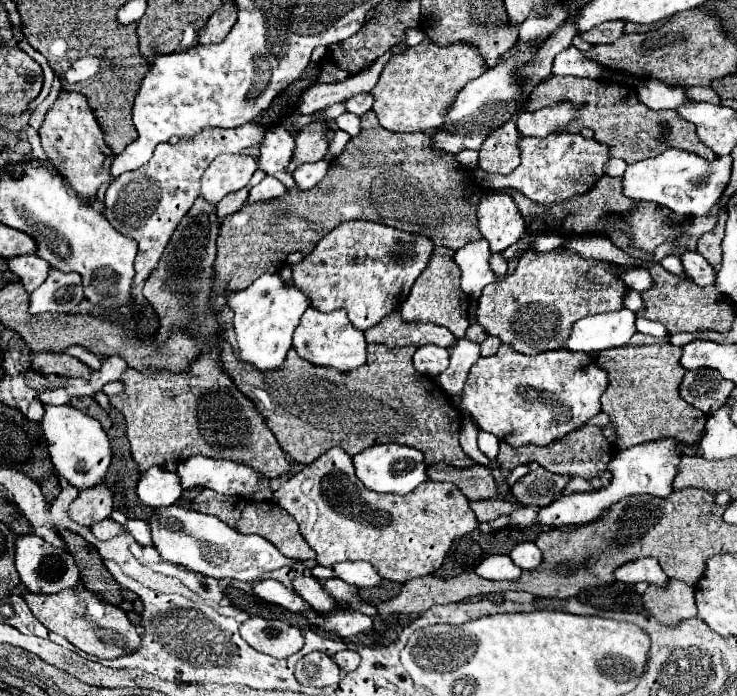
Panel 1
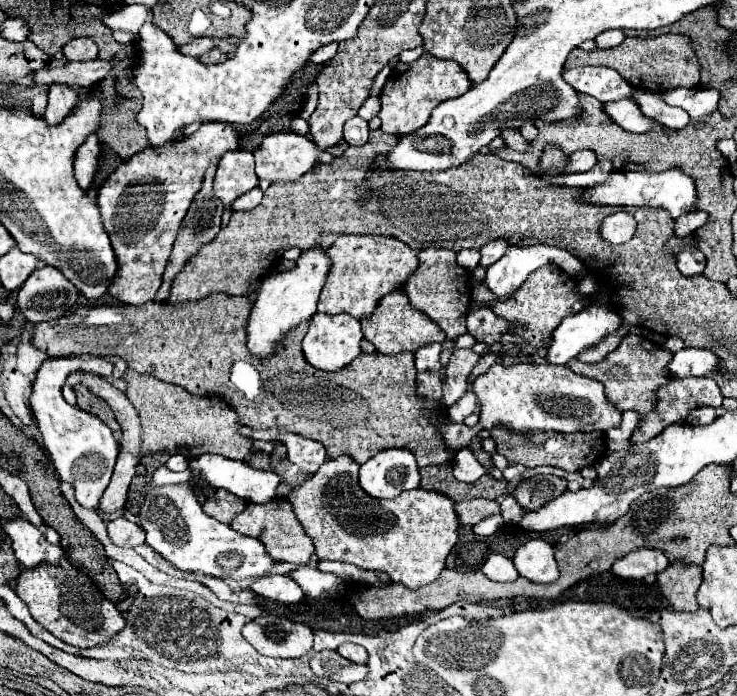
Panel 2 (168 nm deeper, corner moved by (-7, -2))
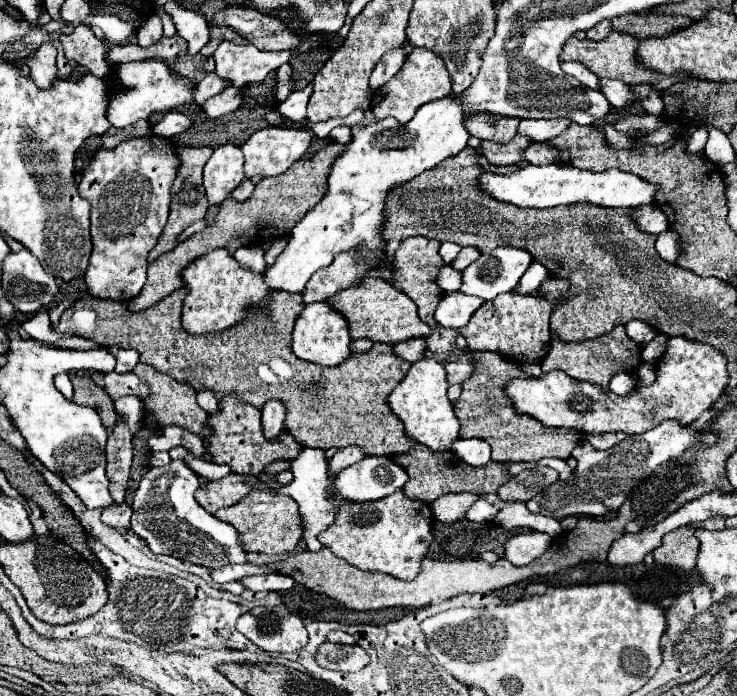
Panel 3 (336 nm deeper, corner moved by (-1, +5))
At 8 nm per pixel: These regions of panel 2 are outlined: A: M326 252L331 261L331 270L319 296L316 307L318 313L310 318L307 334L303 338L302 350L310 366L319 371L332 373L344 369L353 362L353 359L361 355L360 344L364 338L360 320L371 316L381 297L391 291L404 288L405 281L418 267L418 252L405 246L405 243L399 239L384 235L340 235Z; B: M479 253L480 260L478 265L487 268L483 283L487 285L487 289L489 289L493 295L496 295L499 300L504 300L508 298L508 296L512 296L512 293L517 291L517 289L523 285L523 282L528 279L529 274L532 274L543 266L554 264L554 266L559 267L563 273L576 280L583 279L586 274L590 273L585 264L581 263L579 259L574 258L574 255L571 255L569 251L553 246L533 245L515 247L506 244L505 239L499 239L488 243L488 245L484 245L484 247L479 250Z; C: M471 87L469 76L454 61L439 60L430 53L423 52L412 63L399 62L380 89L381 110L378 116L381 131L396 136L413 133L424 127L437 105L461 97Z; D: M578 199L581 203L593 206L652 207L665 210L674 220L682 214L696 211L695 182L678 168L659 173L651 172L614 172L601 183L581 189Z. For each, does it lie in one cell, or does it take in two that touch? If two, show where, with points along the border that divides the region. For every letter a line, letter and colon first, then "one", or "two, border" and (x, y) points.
A: two, border (318, 312), (325, 312), (327, 314), (347, 312), (359, 320)
B: two, border (510, 246), (495, 262), (486, 267)
C: one
D: one

